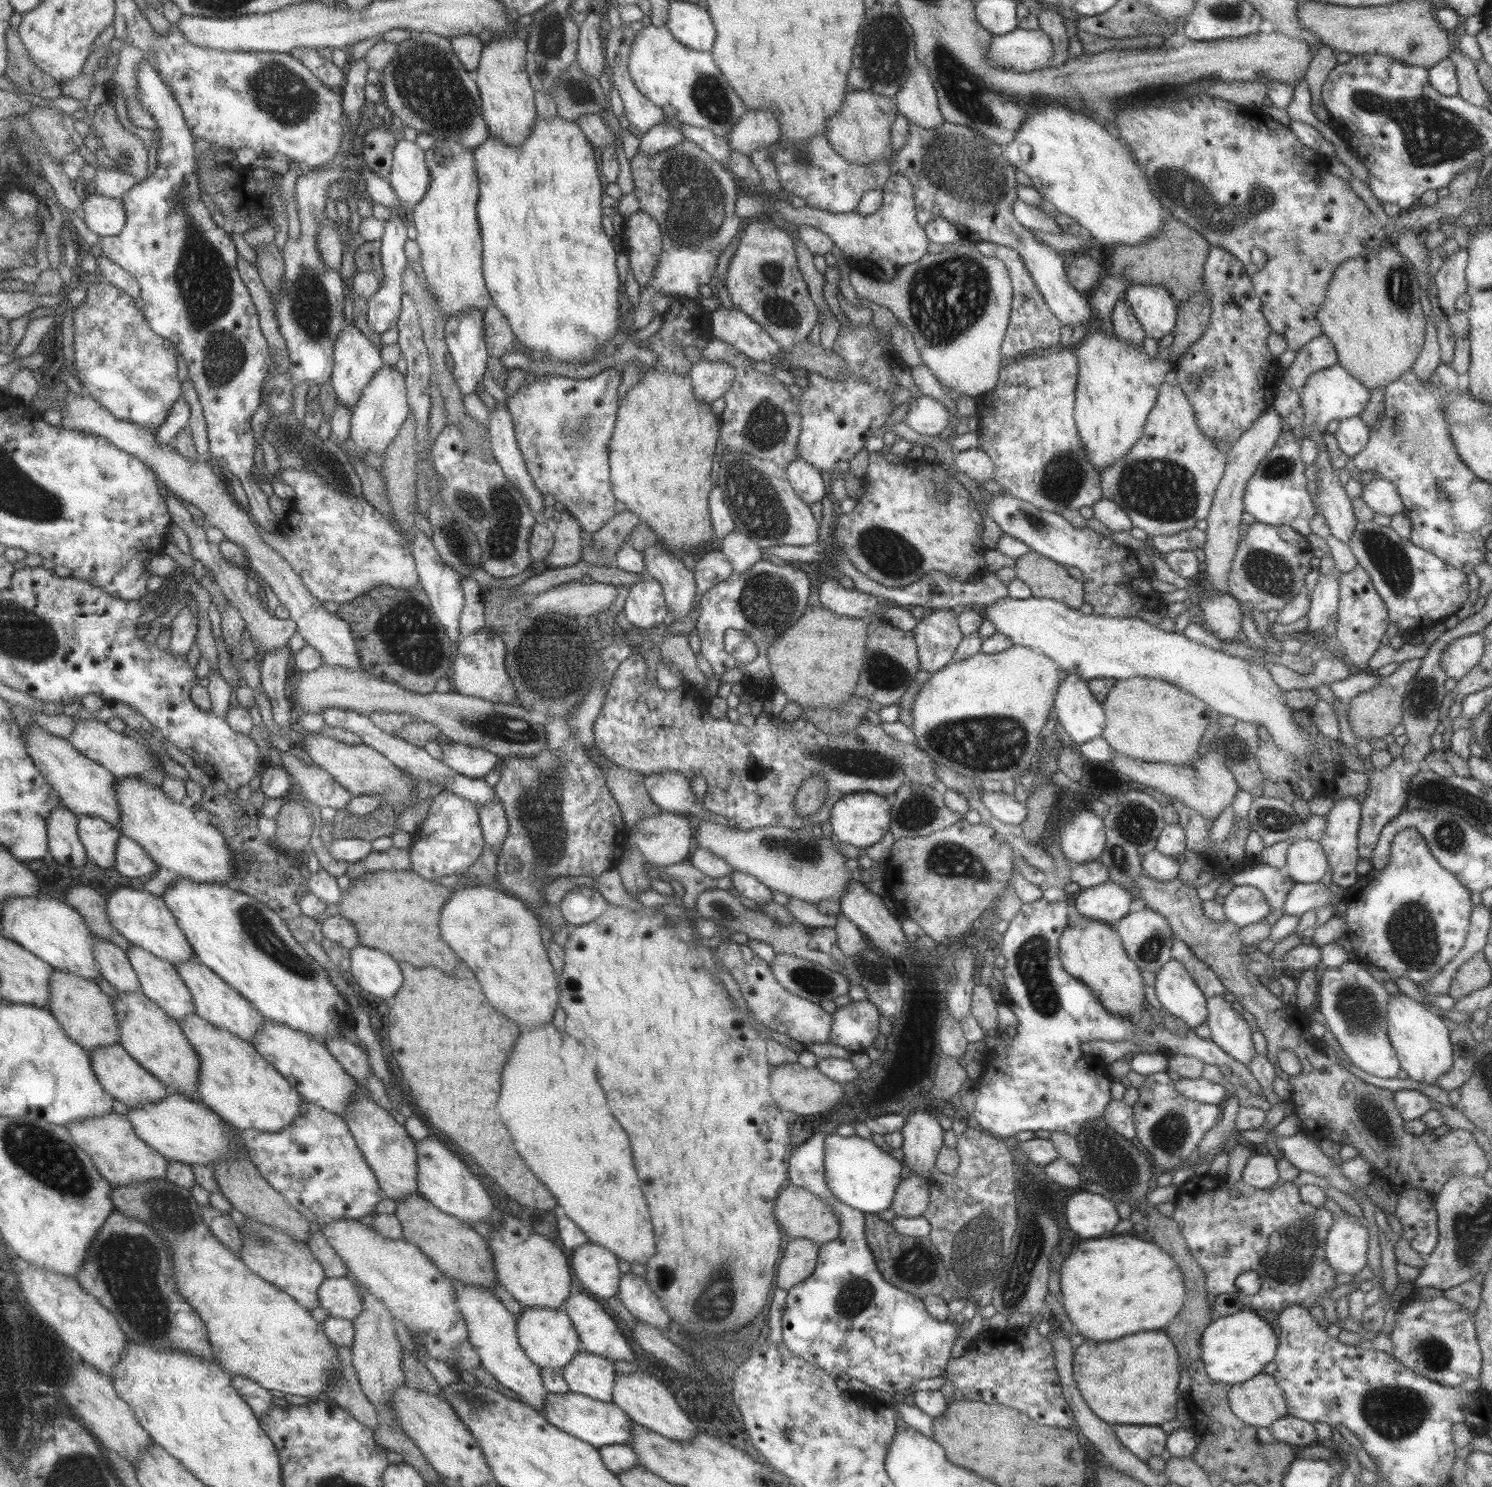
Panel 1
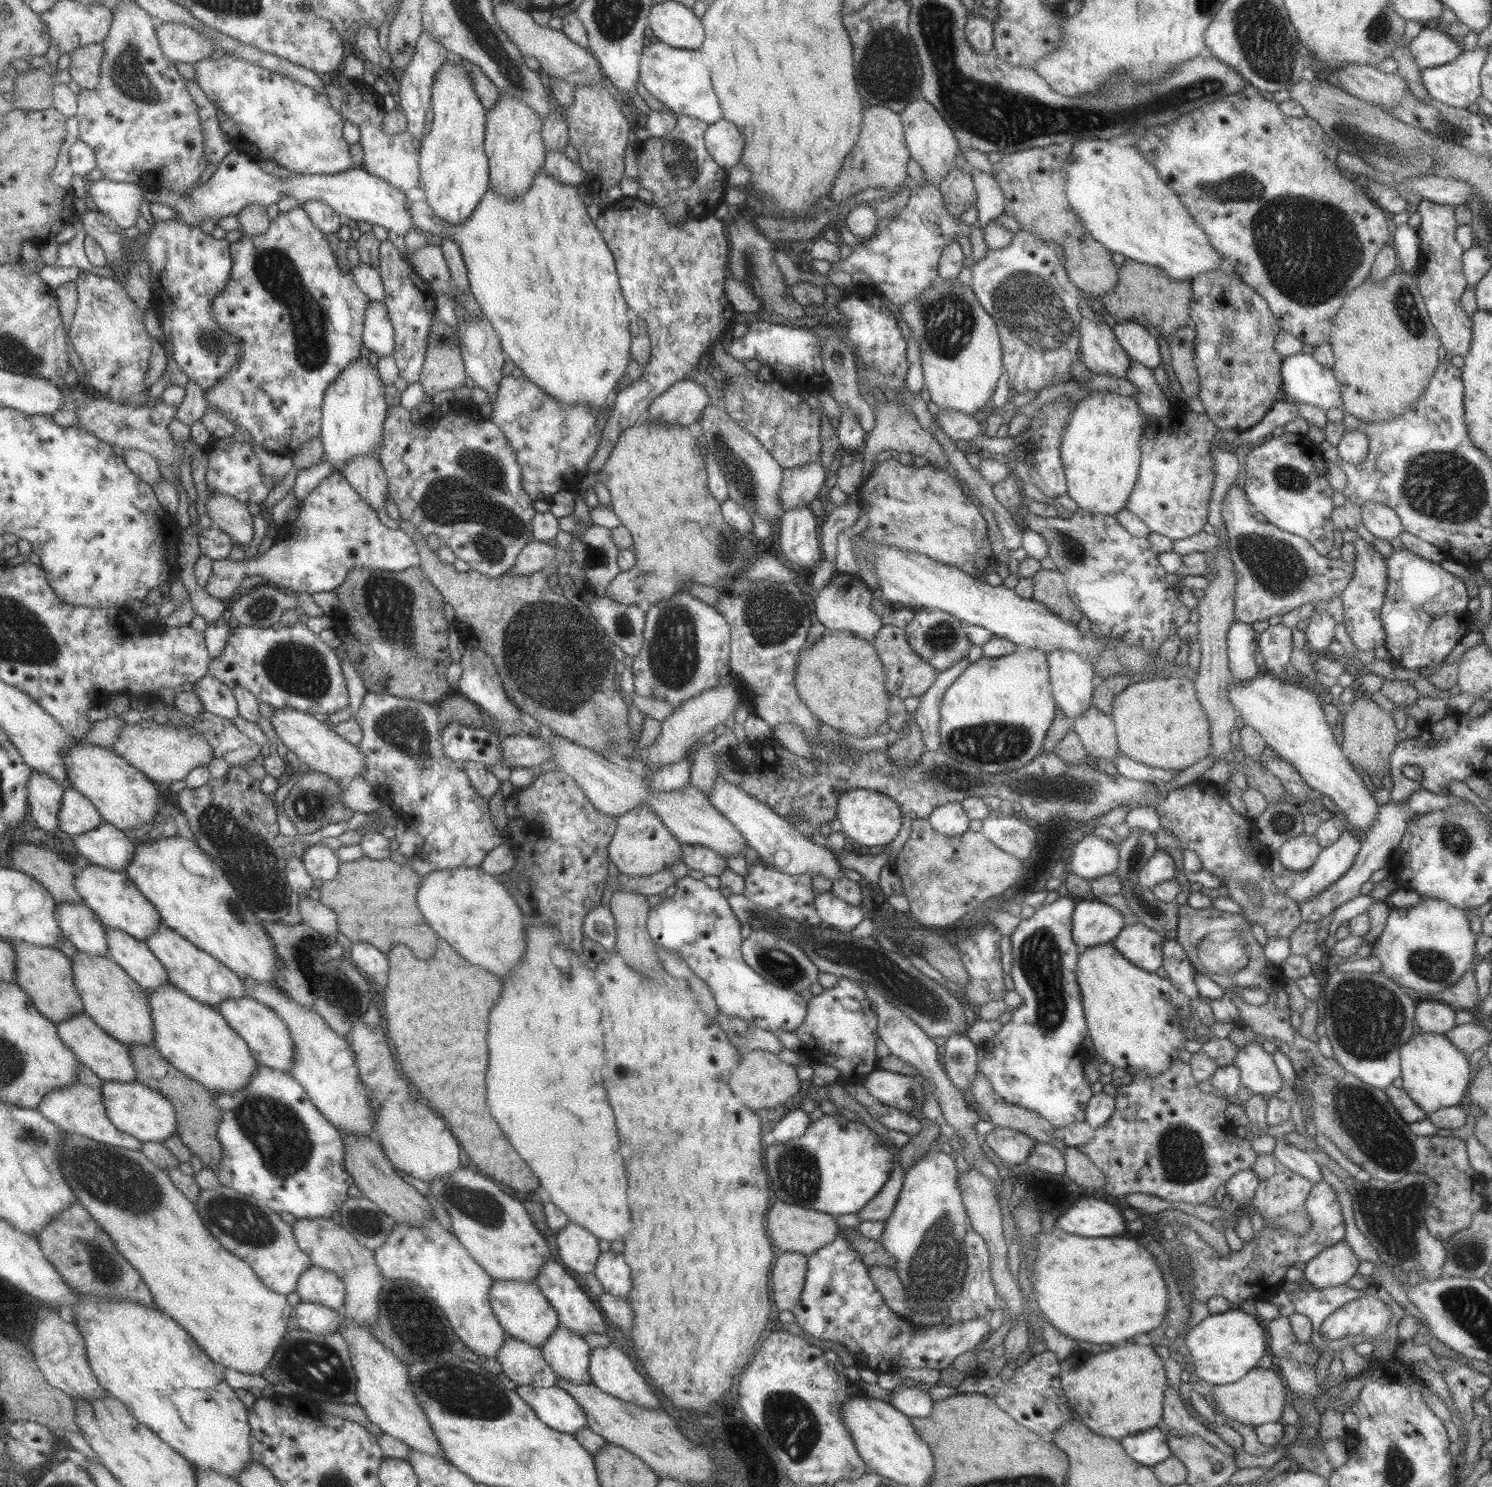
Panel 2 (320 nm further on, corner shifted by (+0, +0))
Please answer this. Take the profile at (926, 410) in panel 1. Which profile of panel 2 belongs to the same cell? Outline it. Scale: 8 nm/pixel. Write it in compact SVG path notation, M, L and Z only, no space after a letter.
M927 403L927 408L931 412L935 412L935 418L937 418L937 424L941 430L951 440L973 440L979 432L981 432L981 426L979 422L975 420L975 416L968 416L958 411L939 411L935 404Z

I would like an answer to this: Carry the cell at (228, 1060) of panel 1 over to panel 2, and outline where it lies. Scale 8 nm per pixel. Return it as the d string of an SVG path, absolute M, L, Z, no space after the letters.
M165 983L155 990L149 990L148 996L151 1001L151 1009L153 1009L154 1046L171 1064L174 1064L181 1072L187 1073L191 1080L195 1080L196 1083L211 1090L213 1094L232 1093L246 1087L246 1082L259 1064L251 1056L252 1052L246 1041L226 1023L222 1013L187 996L182 988L173 983Z

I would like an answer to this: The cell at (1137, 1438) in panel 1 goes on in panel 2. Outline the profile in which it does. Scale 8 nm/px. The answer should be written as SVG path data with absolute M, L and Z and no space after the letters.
M1157 1426L1120 1438L1127 1456L1146 1467L1155 1466L1171 1455L1166 1435Z

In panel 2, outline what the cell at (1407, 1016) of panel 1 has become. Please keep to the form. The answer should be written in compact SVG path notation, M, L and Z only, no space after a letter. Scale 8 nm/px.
M1420 1031L1407 1040L1399 1054L1402 1089L1427 1117L1436 1110L1466 1100L1465 1094L1474 1071L1470 1069L1467 1057L1442 1034Z

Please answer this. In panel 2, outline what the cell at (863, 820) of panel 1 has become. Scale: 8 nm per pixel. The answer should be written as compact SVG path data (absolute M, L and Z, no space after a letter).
M852 788L839 796L836 804L836 819L840 822L841 832L854 845L861 846L886 846L897 835L901 826L900 806L888 796L877 791L867 790L864 788Z

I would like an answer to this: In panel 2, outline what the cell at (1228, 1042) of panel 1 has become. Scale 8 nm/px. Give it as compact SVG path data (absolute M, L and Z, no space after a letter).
M1253 1041L1241 1047L1234 1058L1234 1064L1240 1072L1240 1083L1253 1094L1275 1093L1282 1088L1281 1076L1273 1064L1271 1054L1263 1051L1261 1042Z

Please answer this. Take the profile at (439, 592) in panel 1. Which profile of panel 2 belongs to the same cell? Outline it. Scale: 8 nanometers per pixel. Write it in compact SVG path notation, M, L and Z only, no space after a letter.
M466 648L459 660L462 675L458 680L459 694L467 697L480 707L487 717L492 717L502 728L504 736L513 734L522 734L525 726L521 723L521 711L507 699L507 695L502 687L499 675L496 674L494 665L490 656L487 656L482 650L475 648Z

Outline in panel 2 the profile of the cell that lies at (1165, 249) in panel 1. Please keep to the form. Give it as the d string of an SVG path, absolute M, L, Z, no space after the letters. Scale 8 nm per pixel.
M1129 259L1117 268L1117 284L1111 292L1100 297L1106 312L1117 322L1146 320L1168 342L1175 329L1185 325L1189 318L1191 280L1171 280L1160 268Z

